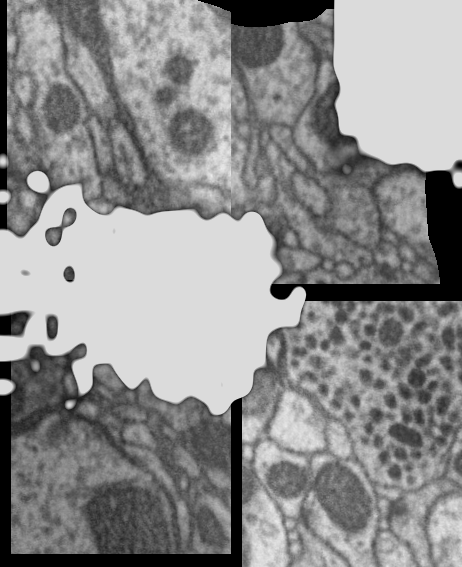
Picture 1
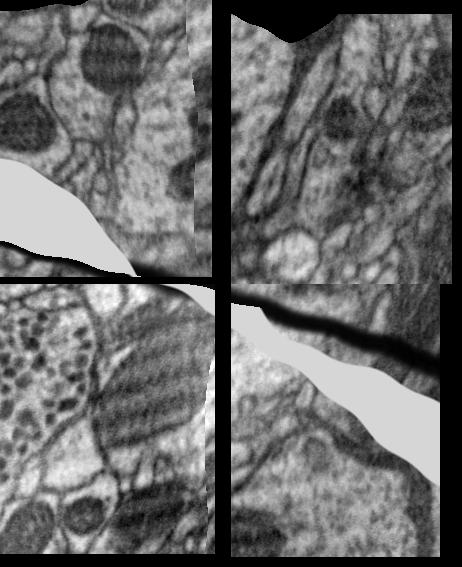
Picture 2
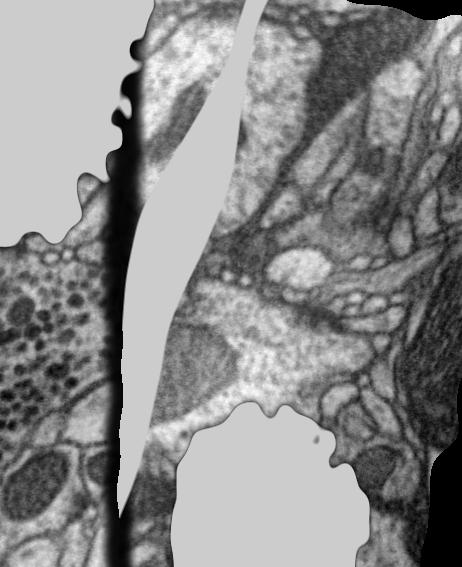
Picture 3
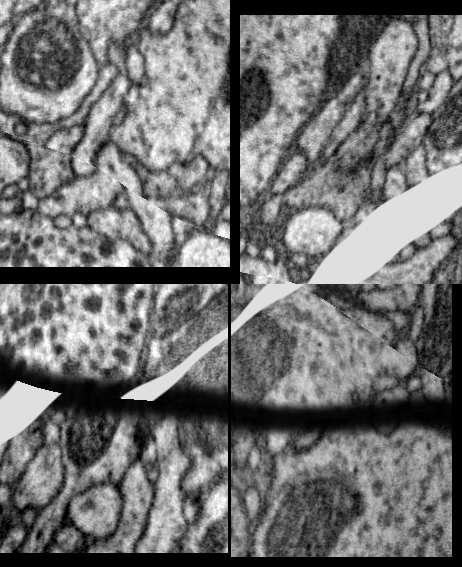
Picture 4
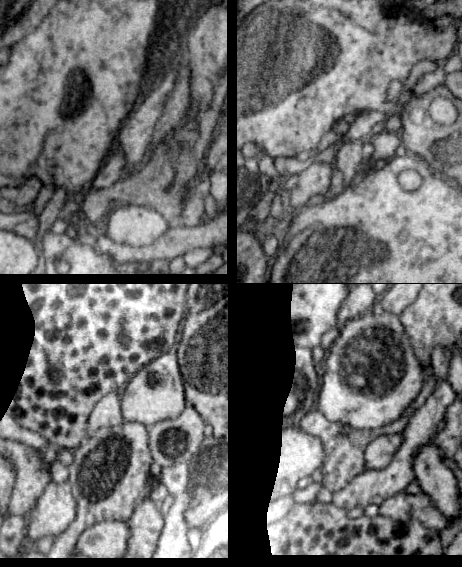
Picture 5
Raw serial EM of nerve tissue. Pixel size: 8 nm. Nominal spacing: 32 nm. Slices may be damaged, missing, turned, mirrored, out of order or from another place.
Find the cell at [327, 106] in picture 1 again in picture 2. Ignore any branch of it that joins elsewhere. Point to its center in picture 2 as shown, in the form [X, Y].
[21, 131]

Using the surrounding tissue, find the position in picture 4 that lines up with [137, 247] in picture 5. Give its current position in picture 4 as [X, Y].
[312, 253]

